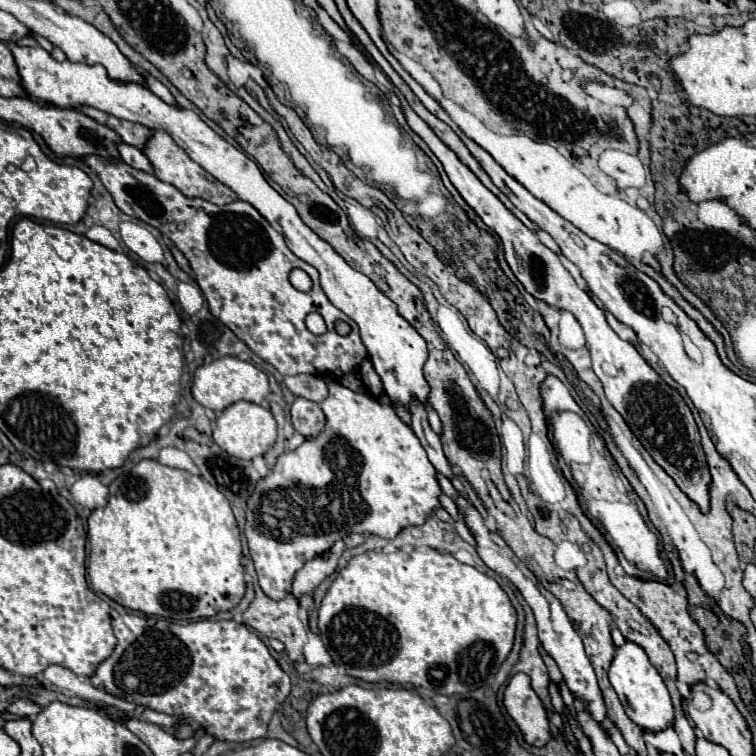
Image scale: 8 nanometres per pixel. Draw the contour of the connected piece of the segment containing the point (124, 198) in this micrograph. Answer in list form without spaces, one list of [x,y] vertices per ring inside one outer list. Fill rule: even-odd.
[[[89,154],[83,156],[83,160],[87,162],[87,166],[91,170],[97,172],[97,176],[101,178],[103,186],[111,192],[117,208],[121,212],[125,212],[127,216],[135,216],[143,222],[147,222],[149,226],[157,228],[159,232],[163,232],[165,236],[169,236],[173,240],[173,244],[185,254],[185,258],[189,260],[195,280],[199,284],[199,288],[203,290],[203,296],[209,302],[211,314],[215,318],[219,318],[225,326],[229,326],[229,330],[233,330],[233,334],[237,334],[237,338],[241,338],[257,356],[261,356],[265,362],[269,362],[273,368],[277,368],[283,376],[287,374],[335,374],[335,380],[339,380],[343,386],[367,394],[371,398],[377,398],[383,392],[381,386],[381,378],[377,376],[377,372],[373,370],[373,364],[369,362],[367,350],[359,338],[359,330],[357,324],[341,314],[341,310],[337,310],[325,296],[325,292],[319,286],[319,274],[313,266],[309,266],[307,262],[301,262],[287,246],[285,240],[281,238],[281,234],[277,230],[273,230],[269,226],[269,222],[265,222],[265,218],[261,218],[261,214],[257,214],[257,210],[243,200],[235,200],[231,204],[225,206],[217,206],[211,204],[203,198],[187,198],[183,196],[175,186],[161,182],[159,178],[155,178],[149,172],[131,168],[129,164],[125,164],[123,160],[117,158],[101,158],[97,154]],[[293,268],[301,268],[305,270],[311,280],[313,280],[313,288],[309,292],[299,292],[291,286],[289,282],[289,272]],[[309,312],[317,312],[323,316],[325,324],[327,324],[327,332],[321,336],[315,336],[313,332],[307,330],[305,326],[305,316]],[[337,320],[345,320],[351,326],[351,334],[349,336],[339,336],[335,332],[335,322]]]

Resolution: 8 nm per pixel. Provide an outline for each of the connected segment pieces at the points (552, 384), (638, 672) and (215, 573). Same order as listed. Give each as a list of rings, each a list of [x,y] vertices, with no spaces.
[[[547,376],[541,382],[541,402],[543,402],[543,414],[549,418],[553,410],[573,410],[577,412],[577,402],[573,400],[571,392],[563,386],[563,382],[555,376]]]
[[[625,642],[617,648],[611,670],[609,670],[609,682],[615,688],[619,700],[623,702],[623,708],[627,716],[643,730],[649,732],[661,732],[669,726],[673,726],[673,704],[669,690],[663,682],[663,678],[657,674],[657,670],[651,666],[645,650],[641,650],[633,642]]]
[[[141,460],[137,466],[133,466],[129,472],[121,474],[117,480],[113,480],[113,486],[109,486],[111,498],[109,504],[105,508],[93,510],[91,516],[87,520],[87,540],[91,550],[91,562],[89,562],[89,578],[91,578],[91,586],[109,596],[111,600],[115,600],[117,604],[131,608],[131,610],[139,610],[147,616],[159,616],[165,620],[183,620],[183,622],[195,622],[201,618],[211,618],[219,612],[231,610],[235,608],[243,594],[245,594],[245,568],[241,566],[241,534],[233,516],[233,510],[227,502],[227,498],[209,482],[205,482],[201,476],[189,474],[185,470],[177,470],[177,468],[169,468],[159,464],[157,460]]]

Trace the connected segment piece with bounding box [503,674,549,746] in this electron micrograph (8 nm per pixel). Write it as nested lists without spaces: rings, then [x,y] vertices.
[[[525,674],[511,678],[503,704],[529,744],[541,746],[541,742],[549,738],[549,718],[545,718],[545,708],[537,694],[529,690],[529,678],[525,678]]]

